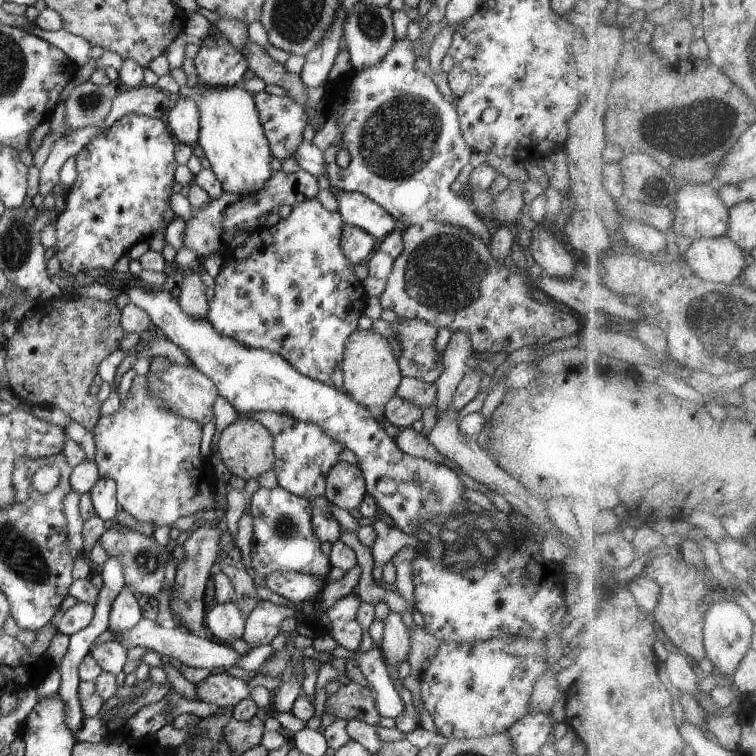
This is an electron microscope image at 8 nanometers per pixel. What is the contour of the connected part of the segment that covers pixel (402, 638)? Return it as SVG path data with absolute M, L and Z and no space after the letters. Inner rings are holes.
M391 610L386 616L384 623L384 638L380 642L379 648L382 650L386 658L386 666L388 670L395 669L408 660L408 652L410 652L410 634L405 626L402 616L398 611Z

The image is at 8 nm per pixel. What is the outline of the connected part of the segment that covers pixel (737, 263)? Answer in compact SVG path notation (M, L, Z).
M729 234L694 241L683 255L704 280L734 284L743 281L752 258Z

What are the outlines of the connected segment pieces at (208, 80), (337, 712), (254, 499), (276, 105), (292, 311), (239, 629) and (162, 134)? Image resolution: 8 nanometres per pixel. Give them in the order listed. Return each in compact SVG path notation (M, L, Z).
M214 24L208 35L198 42L200 49L193 60L199 87L231 87L243 81L242 76L248 69L245 56Z
M354 681L341 684L337 693L332 693L326 701L326 712L346 722L358 719L365 724L379 725L381 717L375 706L371 689L360 686Z
M260 487L249 498L249 503L253 518L251 557L255 574L265 576L274 571L294 571L319 577L326 586L332 566L328 556L320 549L321 542L314 534L309 499L290 494L282 487L272 490Z
M262 92L254 94L259 119L271 153L281 162L304 140L302 133L309 122L305 108L292 97Z
M314 197L304 199L296 206L293 206L288 217L280 219L276 225L269 228L259 227L250 233L242 244L234 247L226 254L223 258L221 269L215 277L214 298L212 298L212 302L210 302L208 316L206 316L208 322L212 324L212 328L214 328L218 334L233 338L242 344L242 346L246 346L246 348L257 348L258 350L267 350L274 354L279 354L286 362L294 366L300 374L324 384L332 384L331 376L338 366L340 366L342 360L344 360L346 341L348 337L358 329L358 318L364 314L368 301L362 280L359 280L354 273L353 267L355 265L344 256L339 245L344 223L338 211L330 212L326 210L316 197Z
M218 603L204 617L205 625L212 638L231 646L234 640L243 638L245 629L244 616L234 603Z
M128 113L111 127L97 134L76 156L77 178L64 193L64 210L57 214L55 256L61 270L73 277L78 272L115 269L116 261L129 252L137 242L149 238L164 226L162 214L169 207L169 198L174 186L174 171L179 164L174 159L176 144L163 119Z

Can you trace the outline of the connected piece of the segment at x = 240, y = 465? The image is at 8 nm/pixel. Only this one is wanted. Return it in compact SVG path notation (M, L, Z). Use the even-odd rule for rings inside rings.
M240 416L220 434L217 454L232 475L235 474L246 481L251 481L273 468L275 463L273 445L272 433L265 426L254 418Z

